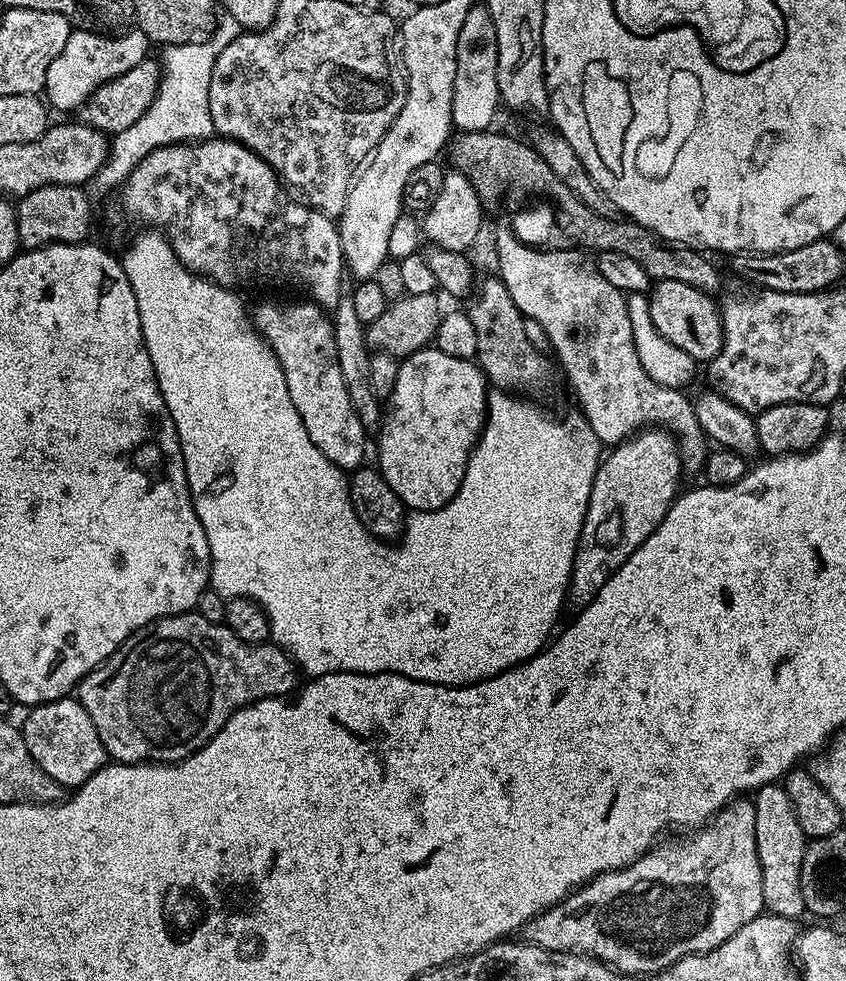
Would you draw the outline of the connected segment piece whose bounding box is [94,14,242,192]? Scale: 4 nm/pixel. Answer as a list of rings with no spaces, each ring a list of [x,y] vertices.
[[[227,14],[216,21],[210,38],[191,40],[188,44],[169,44],[163,49],[162,75],[160,88],[156,92],[154,102],[134,122],[134,126],[126,126],[126,130],[115,133],[108,146],[108,161],[98,170],[94,187],[100,192],[119,189],[126,177],[132,173],[134,166],[146,158],[146,154],[155,148],[167,144],[187,144],[209,139],[213,135],[210,118],[210,74],[214,70],[214,62],[218,54],[234,38],[242,34],[240,23]]]

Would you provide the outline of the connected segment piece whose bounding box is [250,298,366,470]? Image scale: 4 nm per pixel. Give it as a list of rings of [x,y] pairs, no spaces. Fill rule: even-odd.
[[[292,299],[296,300],[260,304],[250,318],[260,336],[272,347],[286,374],[290,402],[294,402],[294,410],[298,410],[310,442],[314,442],[334,466],[355,470],[365,463],[366,433],[362,422],[358,422],[358,414],[354,414],[354,406],[350,406],[350,394],[346,394],[346,382],[342,382],[342,370],[338,370],[329,313],[307,299]]]

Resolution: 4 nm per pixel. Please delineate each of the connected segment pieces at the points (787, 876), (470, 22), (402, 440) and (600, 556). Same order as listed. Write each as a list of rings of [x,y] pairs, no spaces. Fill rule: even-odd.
[[[783,783],[763,784],[755,789],[754,803],[754,838],[758,846],[758,862],[762,866],[764,907],[773,916],[800,918],[806,912],[800,885],[806,837],[794,814],[790,794],[786,794]]]
[[[477,4],[466,14],[458,34],[454,90],[451,94],[452,125],[460,132],[485,132],[493,125],[491,123],[500,103],[497,31],[487,5]]]
[[[435,346],[419,348],[414,354],[400,360],[398,382],[386,401],[386,411],[378,433],[380,439],[380,473],[390,482],[390,490],[398,494],[405,509],[417,512],[438,510],[458,494],[466,474],[472,447],[480,439],[488,410],[490,385],[480,371],[480,365],[462,358],[450,358]]]
[[[660,426],[643,429],[621,440],[600,461],[590,490],[590,502],[582,526],[572,577],[568,583],[567,603],[573,609],[585,608],[598,590],[650,538],[650,534],[670,510],[681,491],[682,457],[680,445],[671,432]]]

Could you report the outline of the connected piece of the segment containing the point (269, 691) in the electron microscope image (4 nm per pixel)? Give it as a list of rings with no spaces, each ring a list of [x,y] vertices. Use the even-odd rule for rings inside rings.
[[[193,610],[180,616],[163,616],[147,631],[135,632],[126,638],[110,659],[80,681],[78,699],[86,714],[90,714],[98,738],[102,738],[105,753],[115,763],[175,764],[208,745],[230,717],[248,704],[287,697],[297,687],[296,676],[296,664],[275,644],[242,642],[242,638],[231,632],[227,624],[206,622],[206,618]]]

